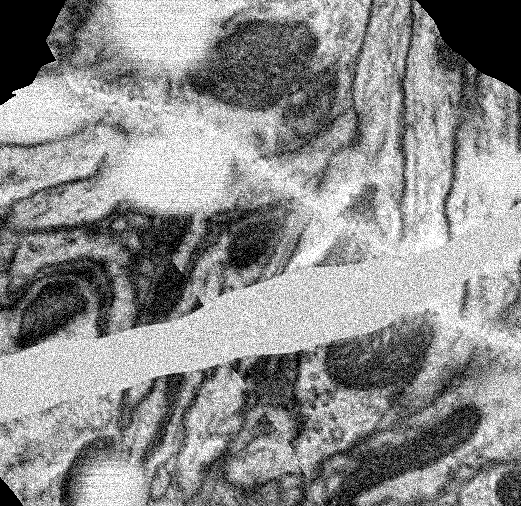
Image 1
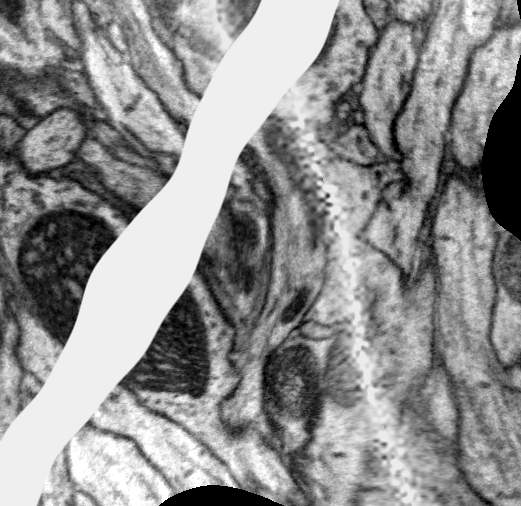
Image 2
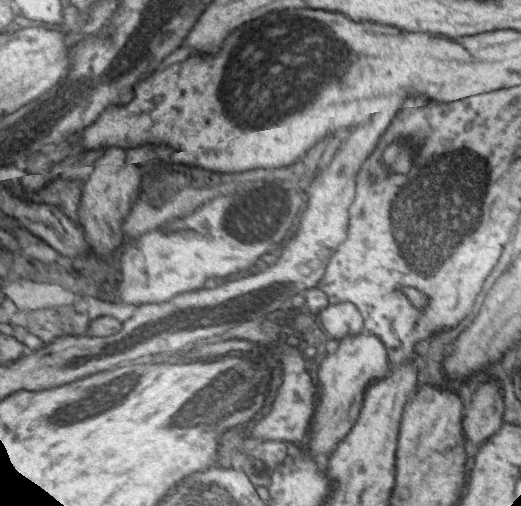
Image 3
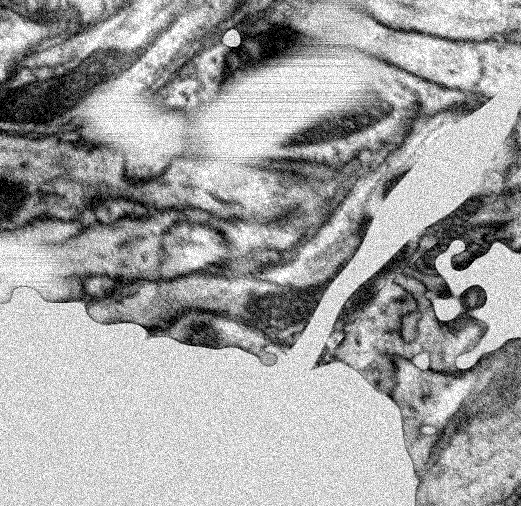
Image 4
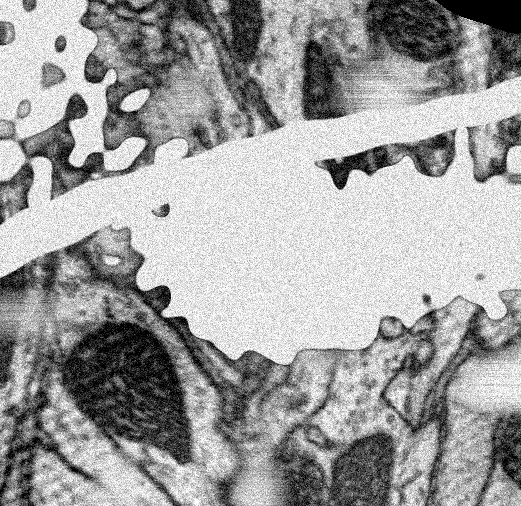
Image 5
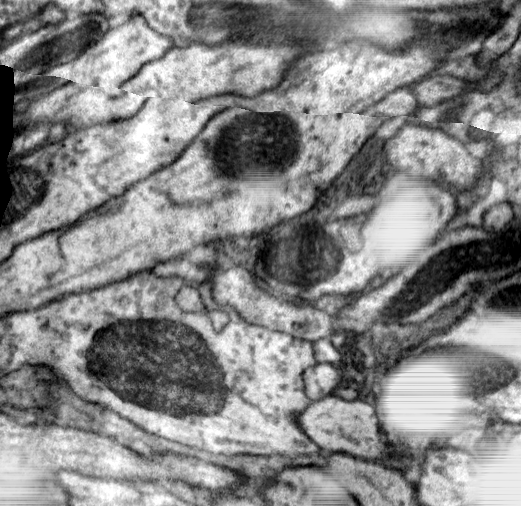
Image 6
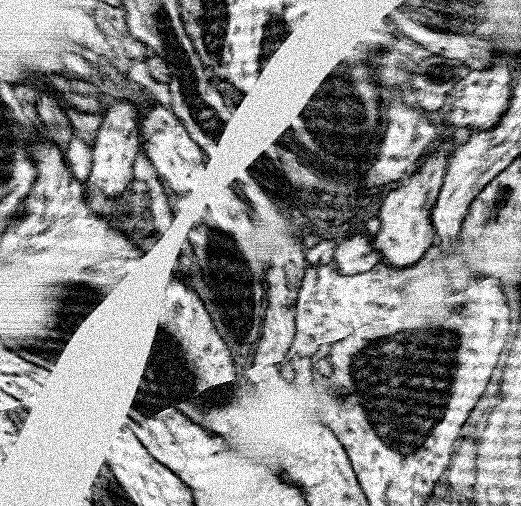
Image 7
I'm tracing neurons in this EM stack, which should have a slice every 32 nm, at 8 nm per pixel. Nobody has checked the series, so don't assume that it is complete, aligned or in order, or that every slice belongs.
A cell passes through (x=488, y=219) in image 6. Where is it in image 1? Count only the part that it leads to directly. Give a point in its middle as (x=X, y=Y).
(x=162, y=480)

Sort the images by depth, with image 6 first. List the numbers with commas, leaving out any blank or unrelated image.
6, 7, 3, 1, 5, 2, 4

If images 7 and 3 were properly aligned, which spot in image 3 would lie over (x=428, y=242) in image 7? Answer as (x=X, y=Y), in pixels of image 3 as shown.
(x=385, y=368)

